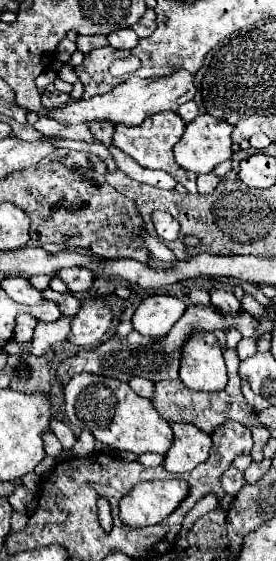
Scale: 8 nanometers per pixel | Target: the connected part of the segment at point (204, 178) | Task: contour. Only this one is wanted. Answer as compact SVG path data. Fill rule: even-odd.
M212 172L209 174L199 175L197 177L198 192L203 195L209 195L213 193L220 180L221 178Z

